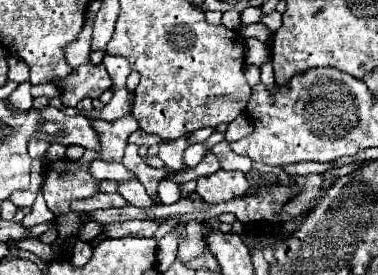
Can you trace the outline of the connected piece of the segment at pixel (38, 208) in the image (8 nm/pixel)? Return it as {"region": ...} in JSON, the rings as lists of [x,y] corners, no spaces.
{"region":[[[38,193],[34,205],[32,205],[32,213],[28,213],[22,221],[22,225],[36,225],[36,223],[46,223],[46,221],[52,221],[54,219],[54,213],[50,213],[50,209],[46,207],[46,201],[42,197],[42,193]]]}

